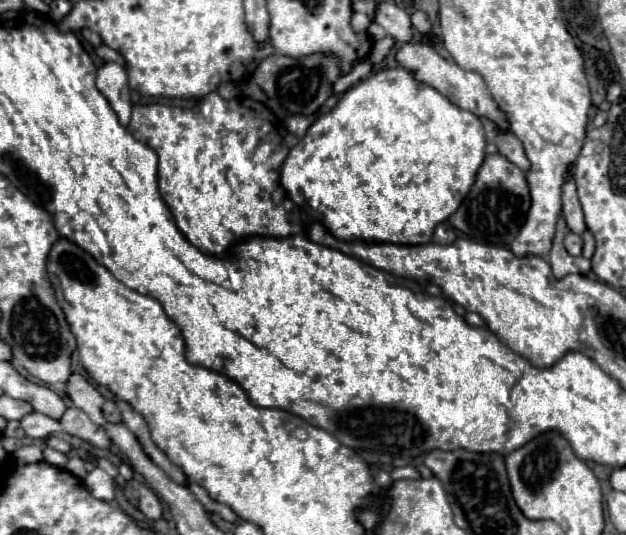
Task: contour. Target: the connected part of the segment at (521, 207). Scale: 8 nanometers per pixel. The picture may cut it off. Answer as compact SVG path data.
M493 154L485 156L485 162L477 172L473 188L469 190L465 202L461 202L457 212L449 216L449 222L471 240L477 240L481 244L509 246L517 236L519 228L525 224L529 206L531 196L527 186L527 174L519 170L513 162L505 160L505 156Z

